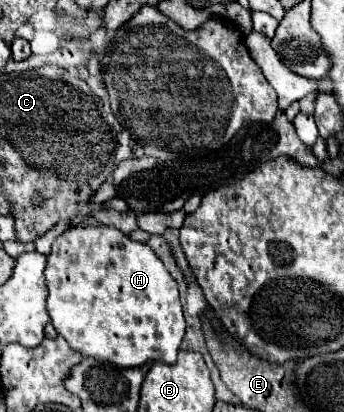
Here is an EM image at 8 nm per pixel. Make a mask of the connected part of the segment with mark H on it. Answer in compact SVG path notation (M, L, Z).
M73 226L53 242L51 254L47 256L45 278L49 288L47 312L57 334L61 334L73 350L123 368L143 366L155 360L175 364L185 334L179 290L163 262L159 262L159 256L147 244L131 240L113 226Z

